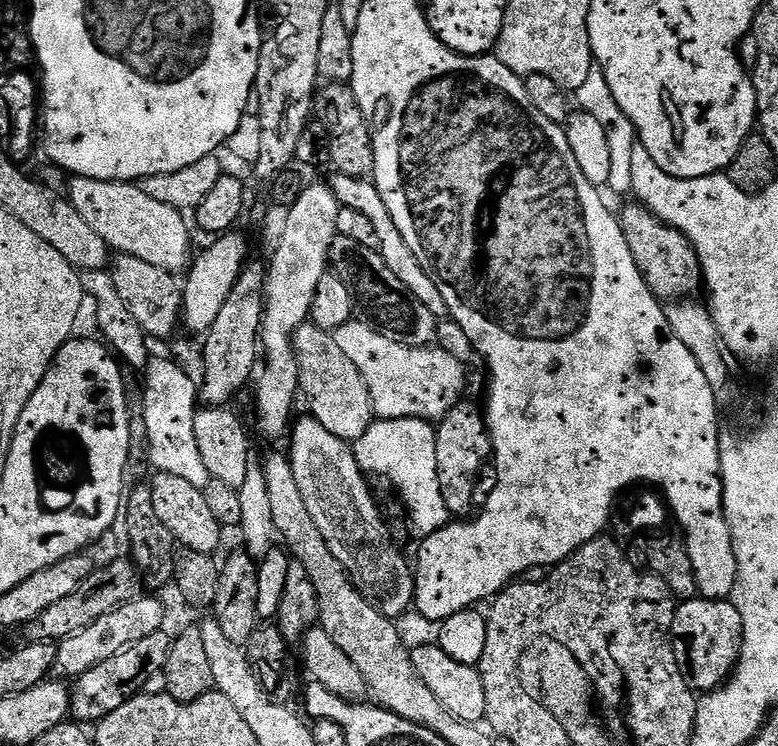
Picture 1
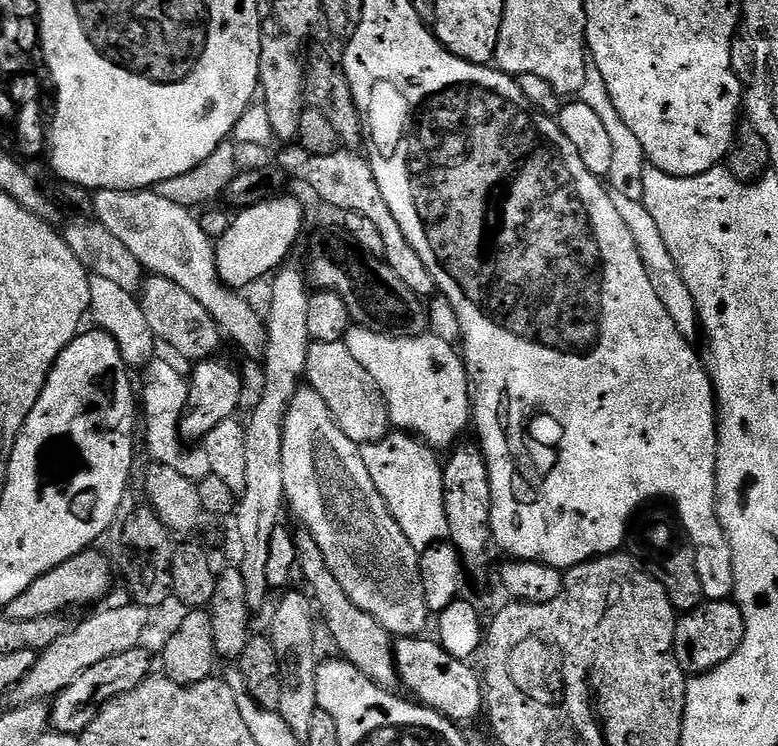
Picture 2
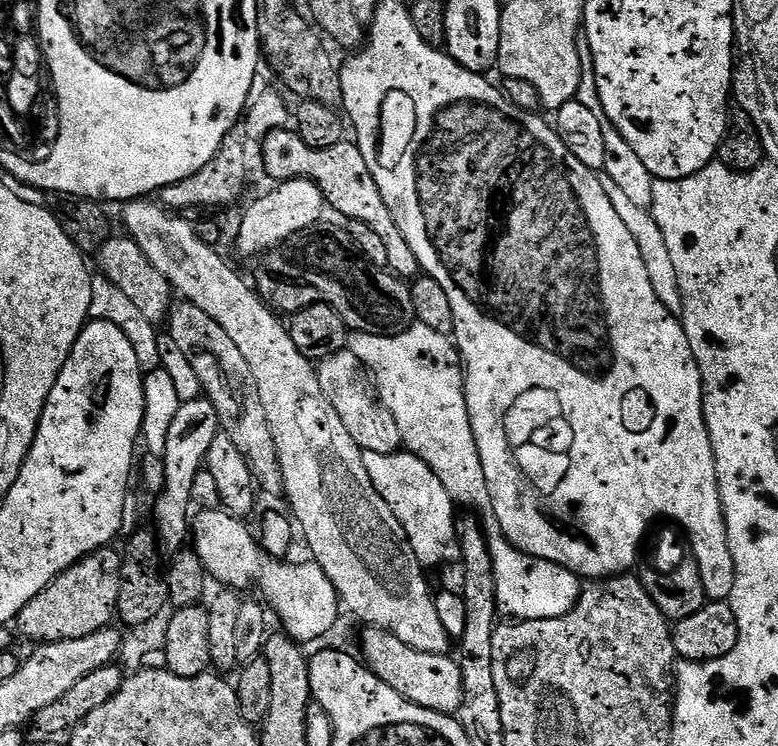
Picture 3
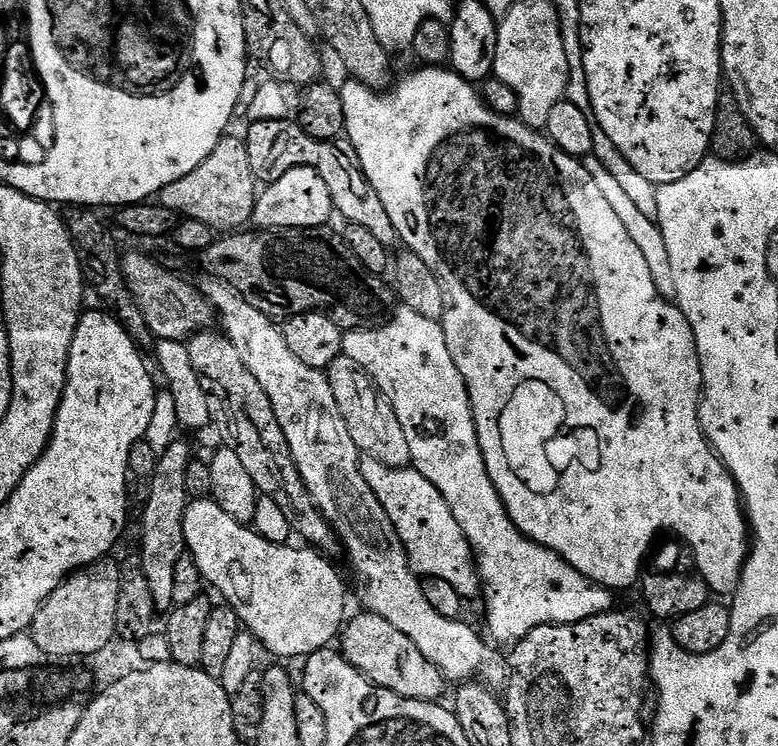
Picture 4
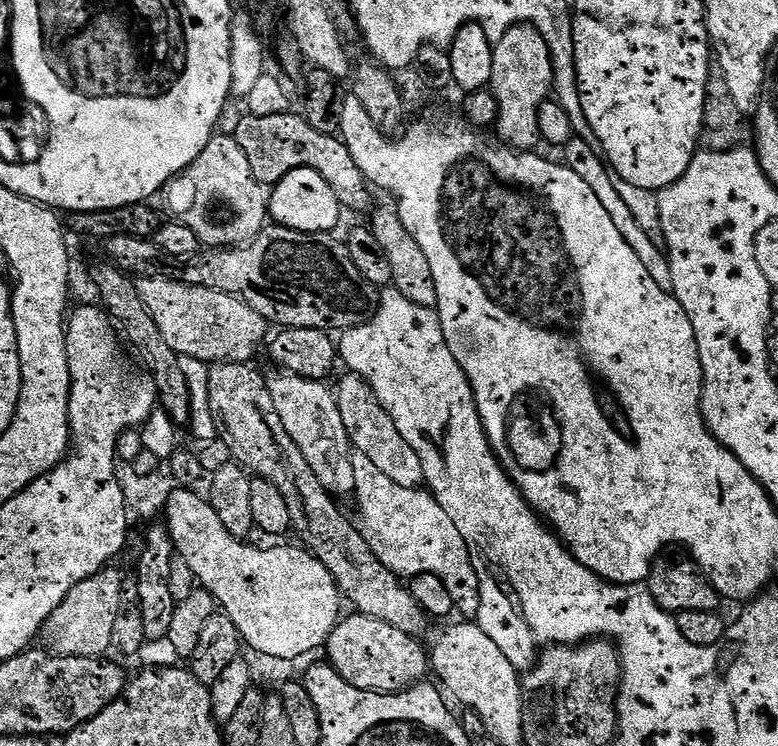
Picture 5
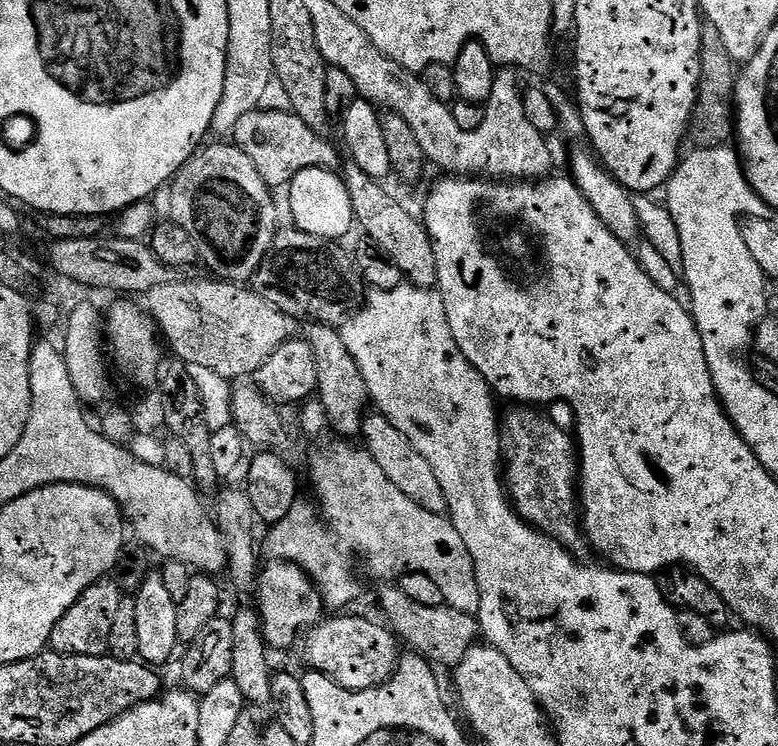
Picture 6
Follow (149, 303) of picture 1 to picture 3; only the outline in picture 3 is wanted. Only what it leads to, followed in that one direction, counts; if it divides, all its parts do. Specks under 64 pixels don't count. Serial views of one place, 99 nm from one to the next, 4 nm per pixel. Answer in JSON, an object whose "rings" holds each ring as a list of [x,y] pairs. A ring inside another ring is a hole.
{"rings":[[[180,302],[168,313],[166,332],[174,338],[182,354],[194,366],[200,379],[203,395],[218,410],[218,418],[223,435],[238,446],[242,458],[252,467],[252,475],[268,492],[280,492],[280,463],[278,450],[274,446],[274,434],[270,434],[270,422],[266,422],[266,410],[262,406],[262,398],[258,394],[258,382],[254,382],[254,374],[250,370],[246,358],[242,358],[238,346],[234,346],[230,334],[206,314],[206,310],[198,310],[198,306]]]}

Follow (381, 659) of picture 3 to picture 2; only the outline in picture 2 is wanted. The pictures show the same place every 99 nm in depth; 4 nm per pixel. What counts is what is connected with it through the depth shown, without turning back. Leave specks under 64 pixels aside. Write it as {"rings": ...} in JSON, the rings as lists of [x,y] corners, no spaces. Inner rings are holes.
{"rings":[[[401,636],[392,646],[396,659],[396,675],[399,683],[408,687],[407,695],[415,698],[423,707],[440,712],[453,722],[472,720],[479,712],[481,715],[484,708],[484,685],[477,669],[475,672],[466,661],[451,656],[444,649],[447,647],[443,643],[435,639],[424,639]]]}

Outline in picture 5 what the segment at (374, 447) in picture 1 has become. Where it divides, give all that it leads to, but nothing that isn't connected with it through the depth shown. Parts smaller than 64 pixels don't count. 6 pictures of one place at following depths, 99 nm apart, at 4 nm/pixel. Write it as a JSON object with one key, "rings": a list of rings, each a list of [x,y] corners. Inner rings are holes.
{"rings":[[[356,452],[352,461],[356,482],[354,501],[360,507],[358,527],[382,566],[401,578],[415,578],[422,574],[442,578],[446,590],[450,590],[453,605],[464,615],[461,617],[475,618],[480,609],[480,583],[470,550],[462,534],[458,534],[454,518],[450,518],[435,496],[423,487],[398,486],[398,482],[386,478],[366,454]]]}

